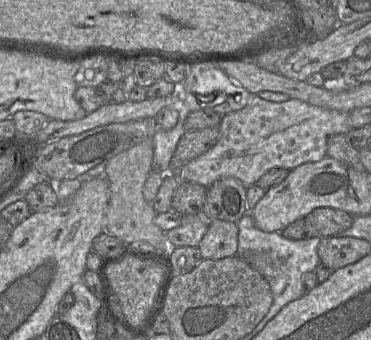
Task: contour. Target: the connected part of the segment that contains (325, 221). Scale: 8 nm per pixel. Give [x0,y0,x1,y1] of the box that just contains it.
[304,207,353,237]

